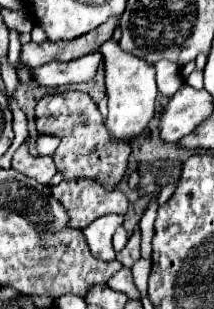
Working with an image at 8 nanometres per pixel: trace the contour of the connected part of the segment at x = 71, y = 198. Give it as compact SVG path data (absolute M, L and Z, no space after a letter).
M63 180L51 188L51 194L69 210L73 226L87 226L107 212L121 216L127 212L127 196L123 192L103 190L93 180Z

